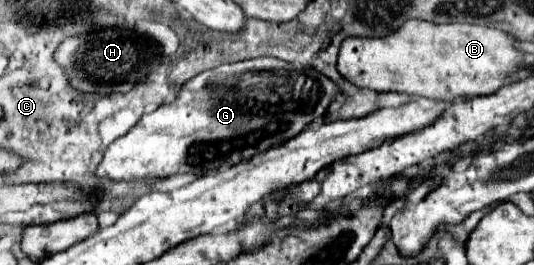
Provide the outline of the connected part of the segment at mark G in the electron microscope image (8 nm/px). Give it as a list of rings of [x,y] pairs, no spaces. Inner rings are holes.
[[[257,57],[219,65],[189,79],[181,87],[175,101],[145,113],[129,133],[115,139],[103,153],[101,177],[111,181],[149,181],[177,173],[207,173],[219,169],[221,165],[231,167],[301,133],[309,121],[325,115],[327,107],[335,99],[335,93],[337,87],[319,71],[299,69],[293,63],[275,57]]]

